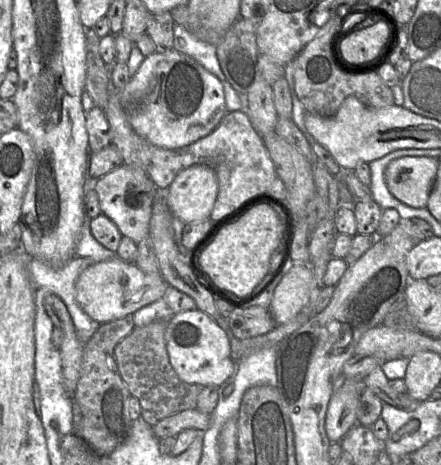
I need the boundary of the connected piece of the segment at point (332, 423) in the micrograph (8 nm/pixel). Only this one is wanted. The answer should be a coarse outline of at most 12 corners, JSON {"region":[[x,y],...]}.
{"region":[[336,390],[325,428],[340,443],[357,424],[360,396]]}

